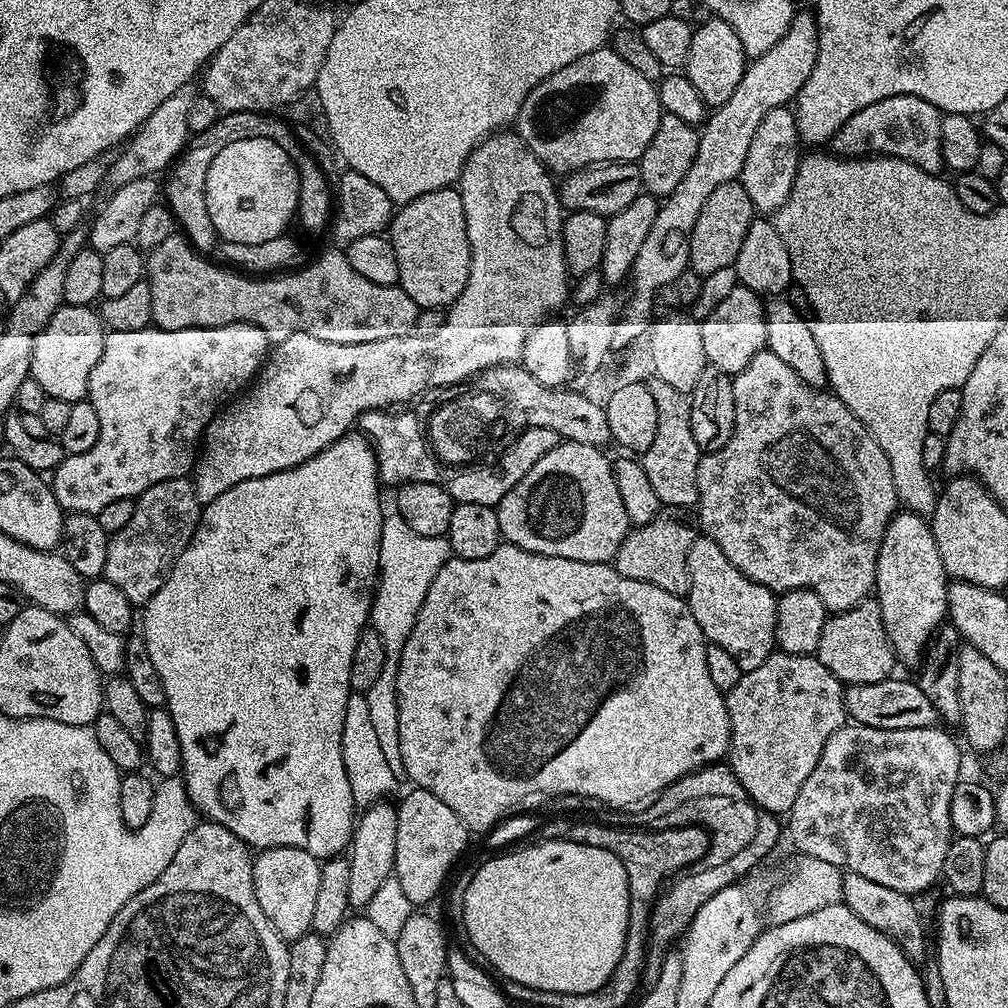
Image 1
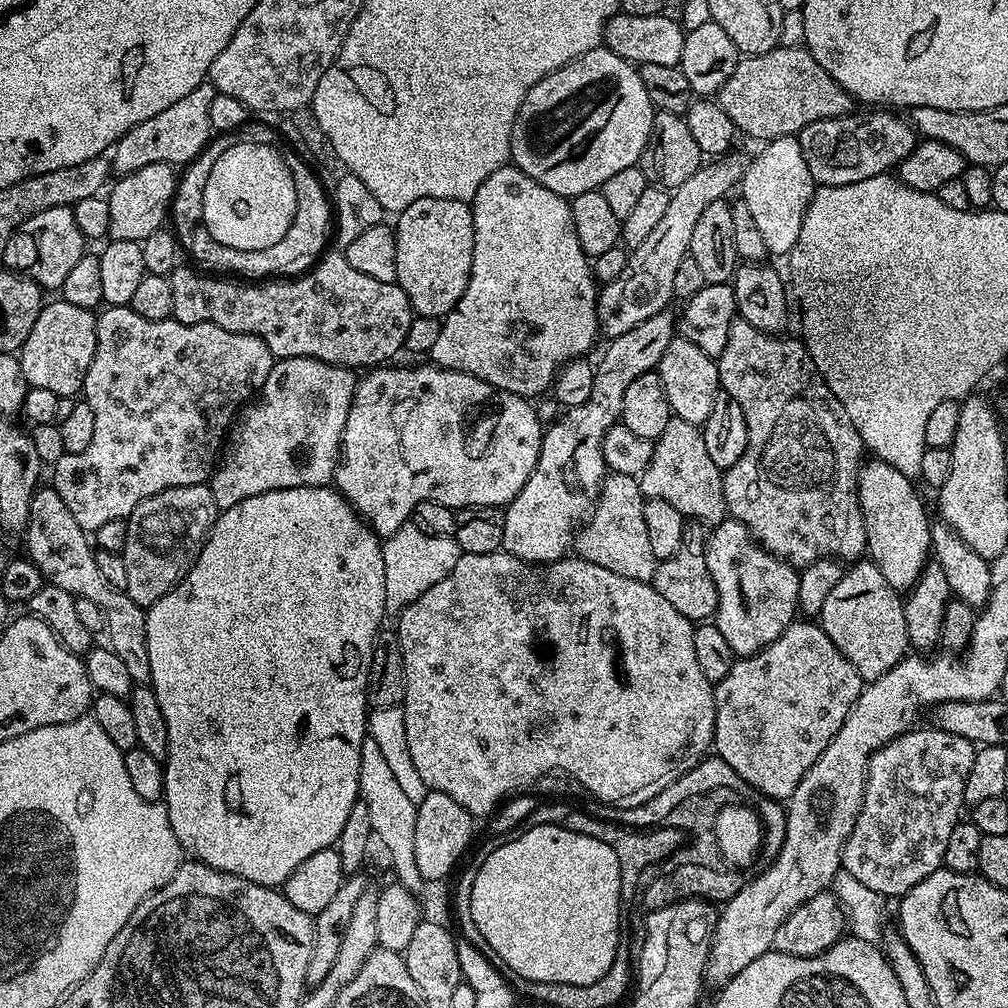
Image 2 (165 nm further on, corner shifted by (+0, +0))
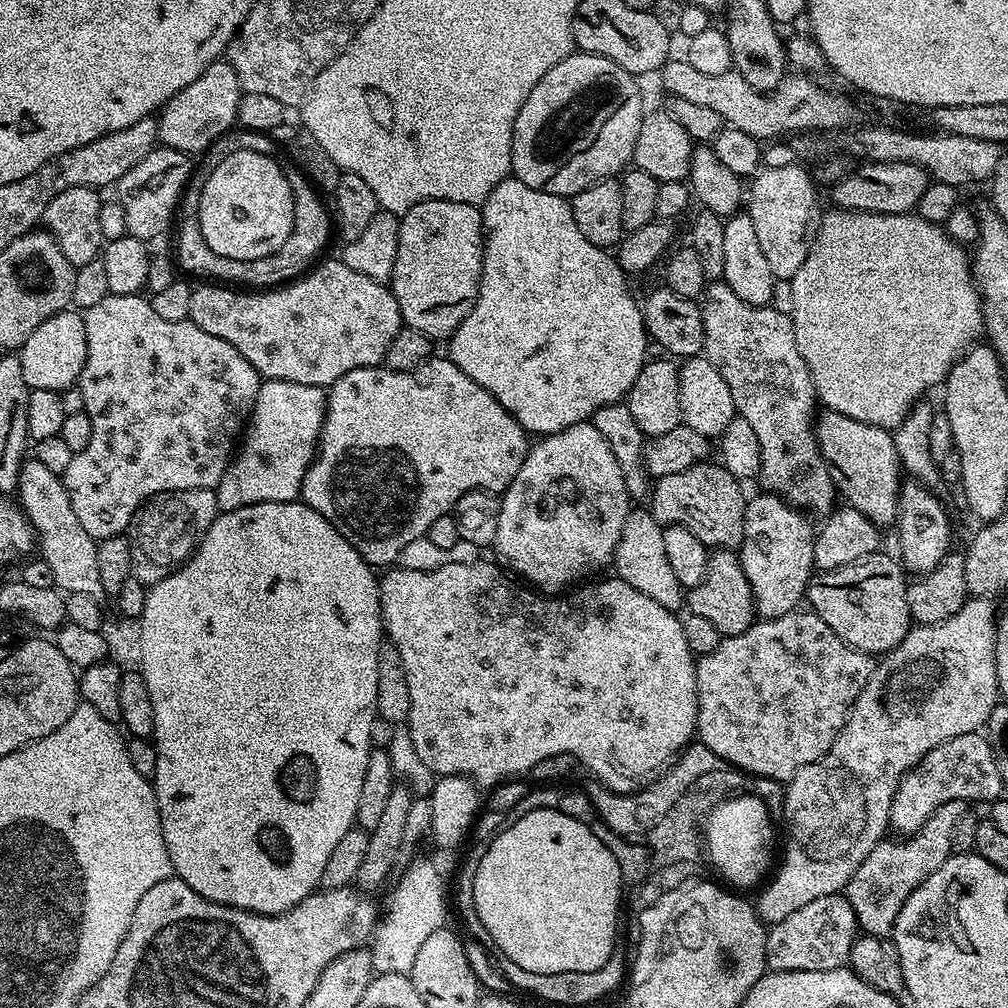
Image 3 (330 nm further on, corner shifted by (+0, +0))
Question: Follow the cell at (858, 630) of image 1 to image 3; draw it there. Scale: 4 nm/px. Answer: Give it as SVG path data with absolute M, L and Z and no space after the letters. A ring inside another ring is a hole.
M877 550L850 566L813 575L808 582L806 604L818 618L822 618L822 622L826 622L826 626L830 626L830 630L834 630L834 634L838 634L838 638L842 638L842 642L867 656L880 658L894 651L898 642L906 638L908 629L913 627L914 621L906 606L907 589L906 573L899 559L895 555L887 556L884 550Z

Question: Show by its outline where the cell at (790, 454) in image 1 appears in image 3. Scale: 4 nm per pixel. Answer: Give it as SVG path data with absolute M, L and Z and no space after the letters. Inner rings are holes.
M712 282L702 293L702 322L703 355L708 357L718 374L726 378L726 386L730 386L730 398L734 398L736 415L750 422L754 435L758 437L758 446L762 448L759 487L765 492L781 496L793 508L821 514L833 511L838 504L838 493L816 441L814 421L818 415L818 401L812 372L806 366L802 354L798 354L792 317L779 313L771 306L750 306L742 302L742 298L738 298L738 294L734 294L728 284Z

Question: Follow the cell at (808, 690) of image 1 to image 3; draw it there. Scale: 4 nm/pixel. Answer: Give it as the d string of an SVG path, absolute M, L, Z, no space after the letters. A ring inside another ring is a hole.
M797 610L790 614L782 614L782 618L773 620L757 619L742 634L725 636L721 639L720 645L715 650L710 650L710 654L699 657L695 661L696 681L698 682L698 718L696 719L696 731L699 743L705 744L718 758L722 758L733 768L749 773L754 776L765 776L771 780L790 782L806 766L818 762L830 750L834 738L842 730L844 723L848 721L848 712L852 708L853 702L862 694L866 682L872 676L872 672L877 666L877 661L873 657L867 656L864 652L854 650L822 618L818 618L811 610Z

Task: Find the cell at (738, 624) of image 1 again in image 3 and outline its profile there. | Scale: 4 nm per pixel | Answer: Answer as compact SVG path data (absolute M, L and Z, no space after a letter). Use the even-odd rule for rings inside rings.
M757 491L757 496L749 495L744 505L744 537L738 549L740 565L746 574L746 582L750 582L750 590L752 591L752 603L756 605L756 616L765 620L773 620L774 618L782 618L782 614L790 614L797 611L801 607L802 601L805 599L808 591L808 582L814 575L814 524L807 520L809 517L805 515L801 509L793 508L791 504L782 499L781 496L776 496L773 492Z

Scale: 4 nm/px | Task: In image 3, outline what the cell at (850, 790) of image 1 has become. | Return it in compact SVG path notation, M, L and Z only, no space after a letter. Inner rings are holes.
M980 732L958 734L958 738L942 742L942 746L934 746L934 750L926 754L926 758L922 758L915 768L900 779L900 785L890 806L888 823L893 833L911 834L917 832L926 822L926 818L930 818L930 814L934 814L934 810L938 810L938 806L946 802L991 802L1001 799L1003 792L1000 791L1005 791L1005 788L987 735Z

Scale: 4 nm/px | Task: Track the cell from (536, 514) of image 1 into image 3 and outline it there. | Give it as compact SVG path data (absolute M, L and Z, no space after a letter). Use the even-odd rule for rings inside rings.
M629 511L620 541L614 557L615 575L621 580L630 582L634 590L642 590L646 598L654 598L658 606L666 606L673 610L679 609L685 603L686 590L678 582L678 577L666 559L666 546L662 543L664 528L652 517L651 511Z

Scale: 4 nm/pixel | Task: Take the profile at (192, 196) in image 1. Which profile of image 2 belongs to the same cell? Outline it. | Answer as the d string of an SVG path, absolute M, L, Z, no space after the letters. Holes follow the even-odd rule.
M243 124L236 132L227 135L220 134L209 140L200 155L183 165L176 181L176 193L172 199L170 209L170 224L176 236L180 239L181 249L192 255L191 263L196 266L205 264L205 269L216 274L235 274L240 278L295 278L311 269L325 255L330 244L330 237L334 232L334 204L330 199L330 192L326 185L319 180L316 172L296 152L284 152L284 161L294 178L296 191L296 213L294 222L290 222L290 230L282 234L282 239L274 242L274 246L266 246L266 250L243 252L234 250L230 246L222 246L222 242L214 239L214 234L202 226L202 194L206 190L206 178L210 178L210 170L214 162L222 155L229 144L254 142L255 144L275 145L278 132L268 124ZM173 224L173 225L172 225ZM325 247L325 248L324 248ZM232 272L237 272L232 273ZM240 275L240 276L239 276Z

